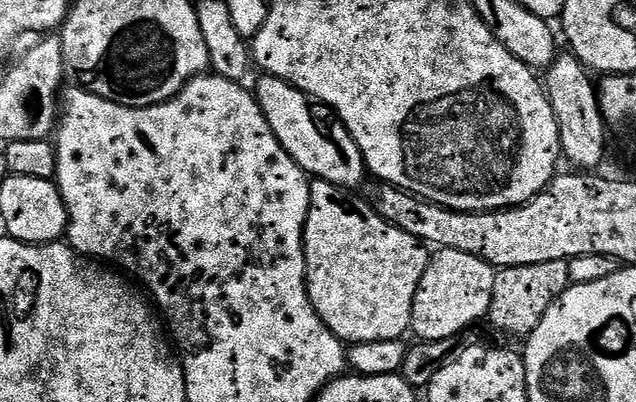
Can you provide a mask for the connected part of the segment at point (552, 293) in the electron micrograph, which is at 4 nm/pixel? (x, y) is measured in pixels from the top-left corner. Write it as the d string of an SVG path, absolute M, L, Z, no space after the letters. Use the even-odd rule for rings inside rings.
M566 259L542 261L542 265L518 265L497 270L487 322L492 322L498 330L505 331L508 335L527 337L532 334L538 321L542 321L546 309L550 309L552 302L569 286L570 273Z

